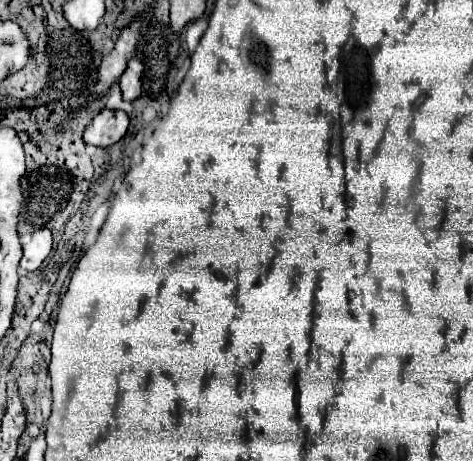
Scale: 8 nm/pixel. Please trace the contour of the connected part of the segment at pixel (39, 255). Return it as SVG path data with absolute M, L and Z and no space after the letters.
M40 228L32 234L32 240L24 244L24 256L20 260L20 268L24 272L34 272L42 266L46 256L52 250L52 232L48 228Z

